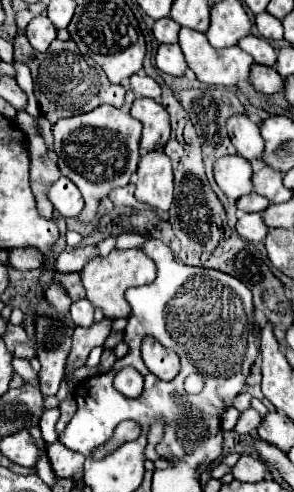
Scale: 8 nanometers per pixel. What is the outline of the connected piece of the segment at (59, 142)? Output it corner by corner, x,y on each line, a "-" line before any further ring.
101,105
87,115
75,115
69,119
59,119
53,127
57,155
57,165
65,177
69,177
81,191
85,207
77,217
83,223
97,219
97,205
101,197
109,195
111,189
123,187
131,181
131,175
137,171
139,163
139,139
141,125
123,109

